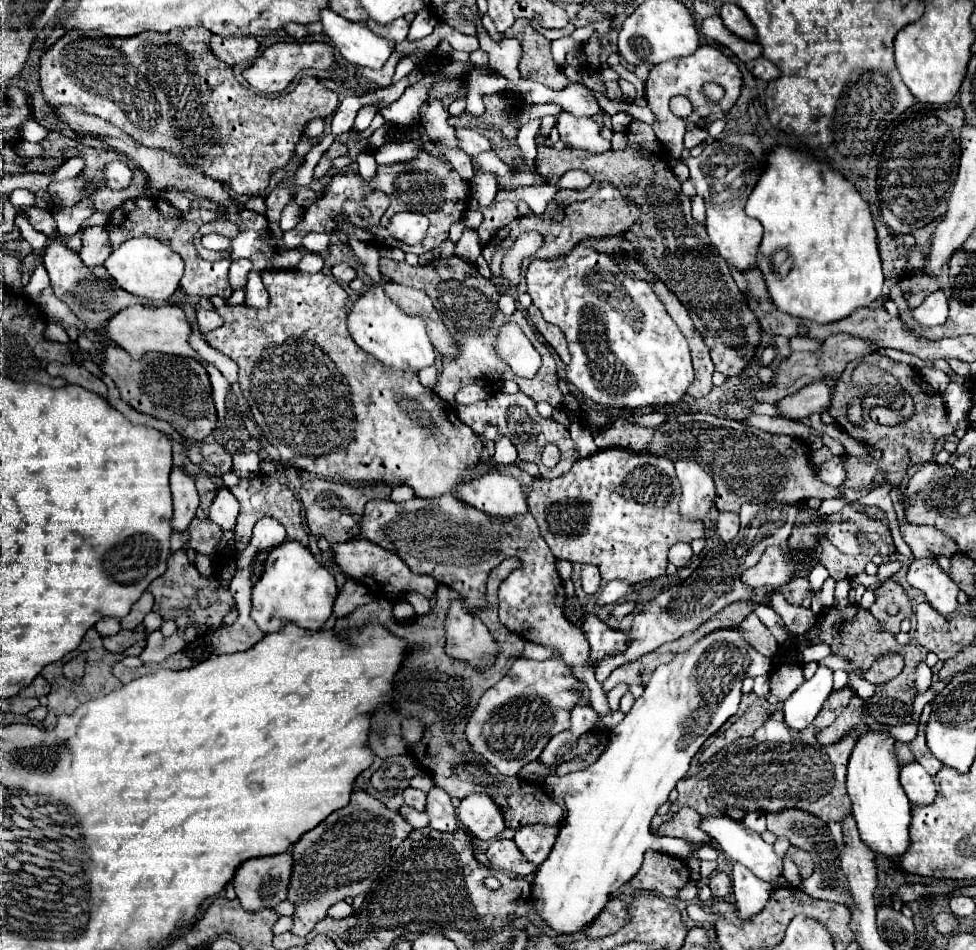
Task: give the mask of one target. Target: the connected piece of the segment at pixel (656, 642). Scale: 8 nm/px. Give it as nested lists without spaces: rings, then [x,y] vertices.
[[[777,501],[745,503],[739,511],[739,515],[741,515],[739,535],[729,543],[719,543],[715,549],[707,549],[701,565],[689,579],[659,593],[653,601],[645,603],[643,611],[637,613],[633,619],[633,627],[629,631],[633,635],[633,641],[631,641],[629,649],[625,651],[625,655],[621,653],[617,657],[607,657],[595,669],[597,681],[603,683],[613,669],[617,669],[629,661],[635,661],[645,653],[651,653],[653,649],[657,649],[659,645],[663,645],[667,641],[675,641],[681,635],[695,631],[701,623],[711,619],[723,607],[727,607],[735,601],[741,601],[741,599],[751,599],[753,589],[745,587],[741,583],[741,579],[739,579],[741,573],[745,569],[753,567],[769,545],[781,545],[783,541],[789,539],[797,511],[799,511],[799,503],[795,503],[795,505],[777,503]]]

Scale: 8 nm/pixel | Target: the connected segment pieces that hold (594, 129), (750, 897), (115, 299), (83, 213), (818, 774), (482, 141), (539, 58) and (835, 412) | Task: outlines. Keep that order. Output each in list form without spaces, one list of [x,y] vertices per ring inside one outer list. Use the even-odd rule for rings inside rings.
[[[567,111],[559,113],[557,129],[561,141],[591,153],[603,153],[611,149],[611,142],[600,135],[600,126],[591,117],[575,117]]]
[[[741,863],[733,865],[733,897],[737,905],[737,917],[749,921],[753,915],[761,913],[771,897],[771,885],[757,879],[753,871],[745,869]]]
[[[49,241],[45,245],[43,251],[43,267],[47,269],[49,277],[51,277],[51,287],[55,291],[55,295],[69,305],[69,309],[89,327],[89,329],[103,329],[105,323],[117,315],[117,311],[123,311],[129,305],[135,303],[145,303],[145,299],[137,297],[137,295],[129,295],[127,291],[121,291],[121,287],[117,287],[117,283],[113,283],[113,279],[109,279],[109,273],[105,271],[103,265],[99,267],[87,267],[79,253],[71,251],[63,241]]]
[[[89,199],[77,203],[73,207],[55,207],[53,217],[59,225],[59,233],[61,233],[59,239],[65,239],[65,237],[73,235],[75,231],[79,231],[83,221],[89,219],[93,213],[95,213],[93,203],[89,203]]]
[[[849,731],[845,739],[839,739],[837,743],[829,747],[817,747],[817,749],[787,749],[787,739],[761,739],[761,735],[737,739],[729,747],[717,751],[701,769],[685,777],[677,783],[679,799],[671,805],[671,815],[681,807],[695,807],[699,815],[719,815],[721,811],[713,811],[713,799],[723,799],[729,807],[739,807],[743,811],[765,811],[775,813],[781,809],[803,809],[817,817],[821,817],[825,823],[829,821],[841,821],[845,815],[851,813],[851,799],[845,789],[845,773],[847,773],[847,761],[849,753],[857,741],[857,731]]]
[[[455,129],[459,147],[467,153],[467,155],[479,155],[483,151],[491,149],[491,143],[487,137],[483,137],[481,133],[473,131],[473,129]]]
[[[517,19],[503,37],[515,37],[523,47],[523,57],[521,57],[523,79],[539,81],[553,89],[567,87],[569,79],[551,57],[551,41],[547,41],[541,33],[537,33],[529,25],[529,21]]]
[[[871,353],[867,357],[861,359],[863,363],[869,363],[869,365],[879,365],[881,369],[893,373],[901,387],[911,393],[913,401],[915,401],[915,415],[913,419],[909,419],[907,423],[901,423],[897,427],[885,427],[885,425],[879,425],[875,421],[867,421],[865,419],[865,425],[863,427],[855,427],[847,421],[847,403],[853,399],[853,397],[862,396],[869,390],[867,387],[857,387],[854,384],[849,386],[851,381],[851,375],[853,375],[853,369],[857,367],[857,361],[851,361],[847,365],[847,369],[843,371],[837,387],[835,387],[835,393],[833,393],[833,401],[831,401],[831,407],[829,407],[829,415],[835,419],[837,425],[841,425],[849,437],[857,439],[859,443],[863,443],[867,447],[869,453],[873,451],[881,451],[881,459],[873,459],[873,457],[865,457],[865,459],[855,459],[853,455],[845,455],[843,457],[843,463],[845,463],[845,479],[843,483],[839,485],[839,491],[843,493],[845,489],[853,489],[853,491],[863,491],[863,489],[871,489],[873,487],[873,477],[877,473],[887,473],[887,479],[881,483],[881,485],[891,485],[891,487],[899,487],[903,477],[907,475],[907,471],[913,467],[913,465],[921,465],[921,463],[927,463],[927,461],[933,461],[935,459],[935,443],[943,437],[949,437],[953,433],[953,425],[949,423],[947,419],[947,411],[945,411],[945,403],[943,403],[943,397],[931,389],[931,385],[921,377],[921,373],[907,365],[907,363],[897,363],[881,353]]]

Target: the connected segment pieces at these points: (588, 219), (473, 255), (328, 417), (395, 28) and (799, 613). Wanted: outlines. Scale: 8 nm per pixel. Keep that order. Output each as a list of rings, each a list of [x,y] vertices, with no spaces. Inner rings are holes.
[[[601,183],[599,191],[583,201],[583,203],[573,203],[565,209],[565,219],[563,223],[549,223],[545,219],[539,219],[539,217],[519,217],[517,221],[511,221],[509,225],[505,225],[501,231],[495,233],[495,237],[491,239],[489,245],[483,247],[483,257],[485,261],[489,263],[491,267],[491,273],[493,277],[499,277],[501,275],[501,261],[505,257],[505,253],[511,249],[511,245],[515,243],[515,239],[527,231],[537,231],[539,235],[543,235],[543,249],[537,251],[537,255],[529,257],[531,259],[537,259],[537,257],[545,257],[545,259],[557,259],[559,255],[563,255],[565,251],[569,251],[571,247],[575,247],[581,239],[591,239],[591,237],[609,237],[609,235],[621,235],[625,233],[631,225],[639,223],[641,221],[641,209],[639,205],[629,199],[625,195],[625,191],[617,189],[613,183]],[[553,247],[557,247],[557,251],[553,251]]]
[[[469,227],[463,229],[463,235],[461,235],[459,243],[455,245],[455,255],[465,261],[471,261],[471,263],[477,261],[477,257],[481,255],[481,243],[477,239],[475,229],[469,229]]]
[[[271,269],[271,271],[261,271],[261,279],[269,293],[269,307],[253,309],[253,307],[245,307],[245,305],[235,305],[235,307],[223,305],[217,309],[217,313],[225,319],[225,325],[221,325],[215,331],[209,331],[207,335],[203,335],[203,339],[211,347],[219,349],[221,353],[231,357],[239,365],[239,385],[249,403],[251,415],[253,415],[255,423],[261,427],[263,435],[279,449],[281,459],[295,461],[297,469],[303,469],[303,471],[309,471],[309,473],[315,473],[315,475],[327,477],[327,479],[343,477],[347,481],[349,479],[353,479],[353,481],[385,481],[389,485],[409,485],[415,489],[415,495],[423,497],[423,499],[439,497],[443,493],[451,493],[457,497],[457,487],[465,481],[467,465],[479,463],[483,443],[481,443],[481,437],[471,431],[471,427],[467,427],[459,421],[455,407],[451,403],[445,403],[433,389],[423,387],[419,383],[415,369],[385,367],[381,361],[371,359],[371,355],[367,355],[361,347],[355,345],[355,341],[351,339],[351,335],[347,331],[347,311],[349,311],[347,293],[333,277],[327,277],[323,273],[311,275],[311,273],[303,273],[303,271],[295,271],[295,269]]]
[[[401,17],[401,19],[395,19],[393,23],[387,23],[385,27],[381,27],[379,23],[369,23],[369,27],[373,29],[373,33],[389,39],[389,41],[405,41],[407,39],[407,33],[409,33],[409,23]]]
[[[773,593],[769,599],[771,599],[771,605],[773,605],[775,613],[779,613],[783,621],[789,621],[789,623],[805,623],[805,631],[809,631],[809,629],[815,625],[817,617],[813,615],[811,609],[789,605],[789,603],[783,599],[783,595],[779,595],[779,593]]]

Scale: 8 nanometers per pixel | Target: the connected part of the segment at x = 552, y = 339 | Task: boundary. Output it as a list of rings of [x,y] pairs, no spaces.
[[[531,305],[531,307],[527,309],[527,313],[529,313],[529,319],[533,321],[533,325],[539,329],[539,333],[545,337],[545,341],[557,351],[557,355],[561,357],[561,361],[567,365],[569,359],[571,359],[571,355],[569,355],[569,349],[567,349],[567,343],[565,343],[565,335],[559,331],[559,327],[549,325],[549,323],[541,317],[541,313],[539,313],[539,309],[537,309],[535,305]]]

